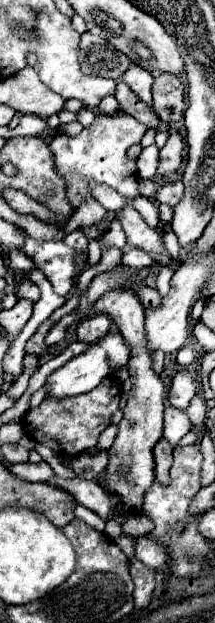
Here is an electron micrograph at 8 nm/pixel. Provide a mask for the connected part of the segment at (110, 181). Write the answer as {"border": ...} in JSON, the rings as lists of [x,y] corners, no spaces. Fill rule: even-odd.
{"border":[[[118,110],[112,116],[98,114],[94,122],[84,128],[78,136],[66,136],[66,134],[56,134],[54,140],[50,142],[50,150],[54,152],[54,162],[58,166],[58,172],[66,178],[68,182],[68,198],[74,208],[80,206],[84,196],[88,198],[88,180],[96,180],[102,184],[112,186],[114,190],[120,192],[130,200],[132,196],[140,196],[138,192],[138,176],[136,176],[136,160],[128,158],[128,148],[134,144],[140,144],[140,138],[146,134],[146,126],[140,124],[136,118],[128,116],[126,112]]]}

